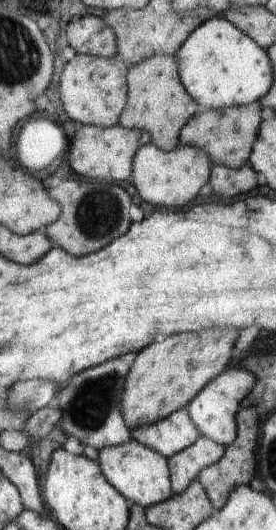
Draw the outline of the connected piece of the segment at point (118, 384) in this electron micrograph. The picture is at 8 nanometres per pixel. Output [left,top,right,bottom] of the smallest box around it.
[54,353,136,451]

